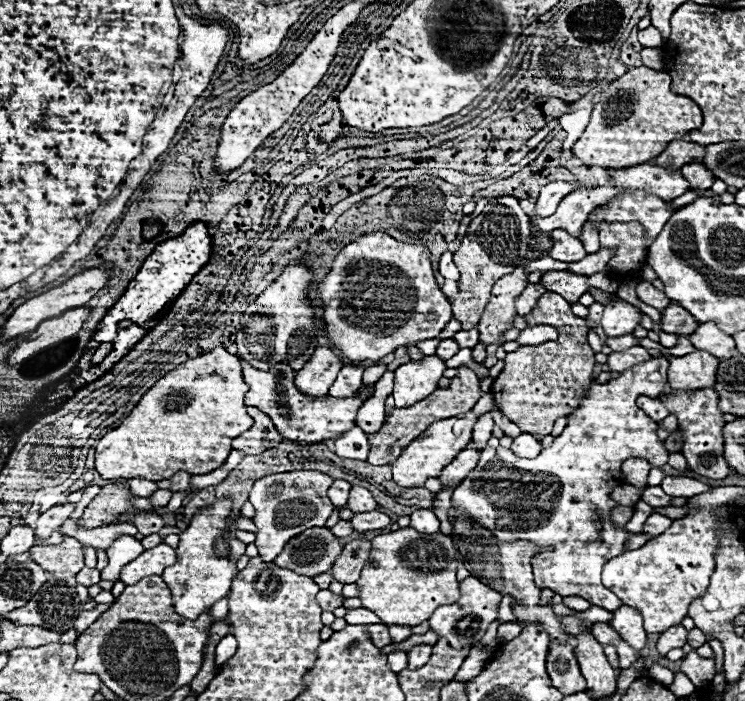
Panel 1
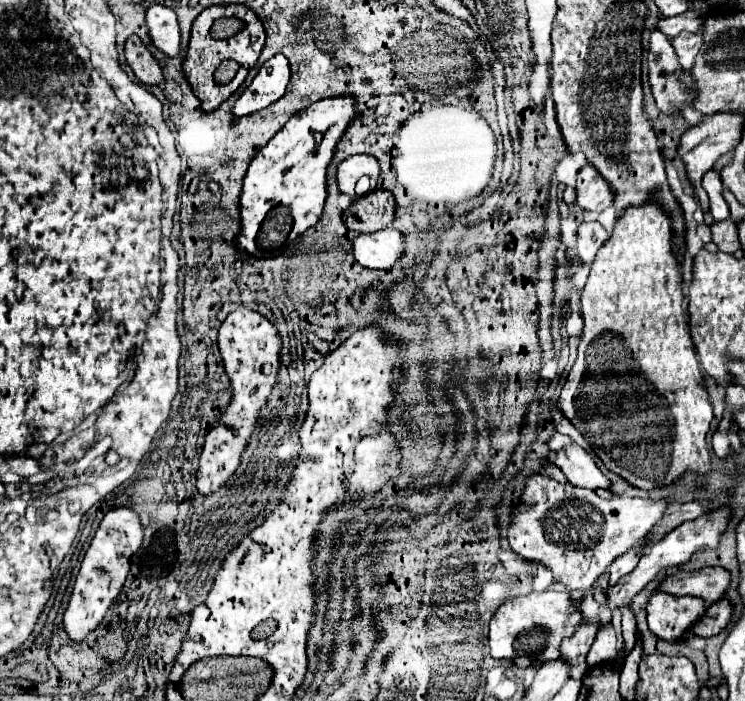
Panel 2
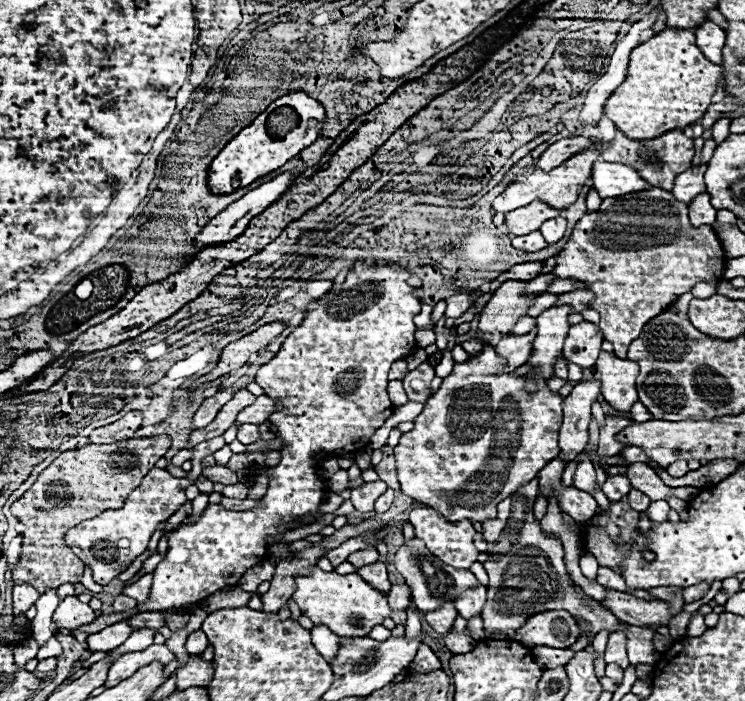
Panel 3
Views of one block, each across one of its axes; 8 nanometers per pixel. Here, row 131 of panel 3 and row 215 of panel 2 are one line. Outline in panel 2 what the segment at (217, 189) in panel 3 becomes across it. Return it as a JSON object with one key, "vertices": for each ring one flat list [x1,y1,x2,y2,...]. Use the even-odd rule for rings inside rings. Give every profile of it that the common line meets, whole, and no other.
{"vertices":[[350,94,334,96,334,98,322,98,308,106,304,112,292,116,280,132,276,132,270,142,256,154,256,158,250,162,250,168,244,176,244,188,240,196,240,214,242,214,242,232,236,240,240,250,244,250,250,256,262,258,262,256,276,256,286,250,290,242,294,242,304,230,314,226,322,212,324,202,328,196,328,166,336,154,338,142,346,134,350,122,356,118,356,100],[314,134,320,134,320,142,314,140],[284,204,292,218,292,230,286,236,286,242,280,248,264,250,258,244,258,232,266,218,266,214,278,206]]}

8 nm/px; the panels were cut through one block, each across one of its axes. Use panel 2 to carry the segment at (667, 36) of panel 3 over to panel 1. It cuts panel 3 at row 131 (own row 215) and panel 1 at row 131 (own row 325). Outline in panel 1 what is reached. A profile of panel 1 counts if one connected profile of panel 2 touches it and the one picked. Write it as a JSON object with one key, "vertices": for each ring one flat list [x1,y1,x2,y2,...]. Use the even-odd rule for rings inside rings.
{"vertices":[[640,66,630,68,624,76,610,82,600,102,592,110,590,124,572,152,586,166,628,168,648,162,660,154,668,142,682,138,686,132,702,126,702,110,686,96,670,92,670,74]]}

